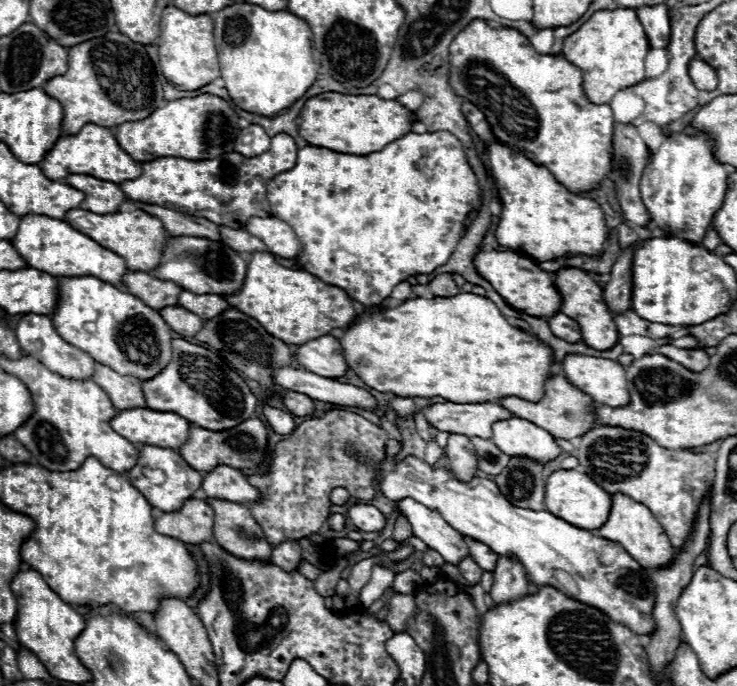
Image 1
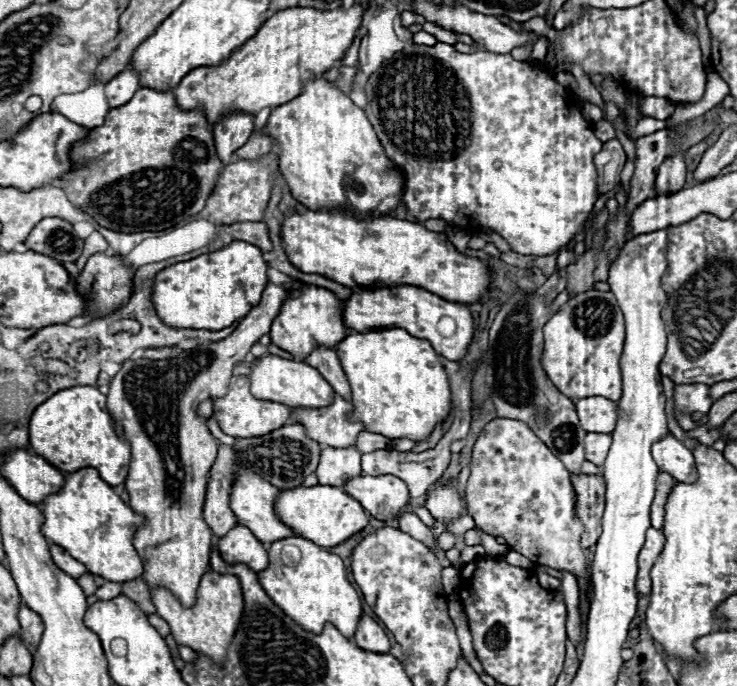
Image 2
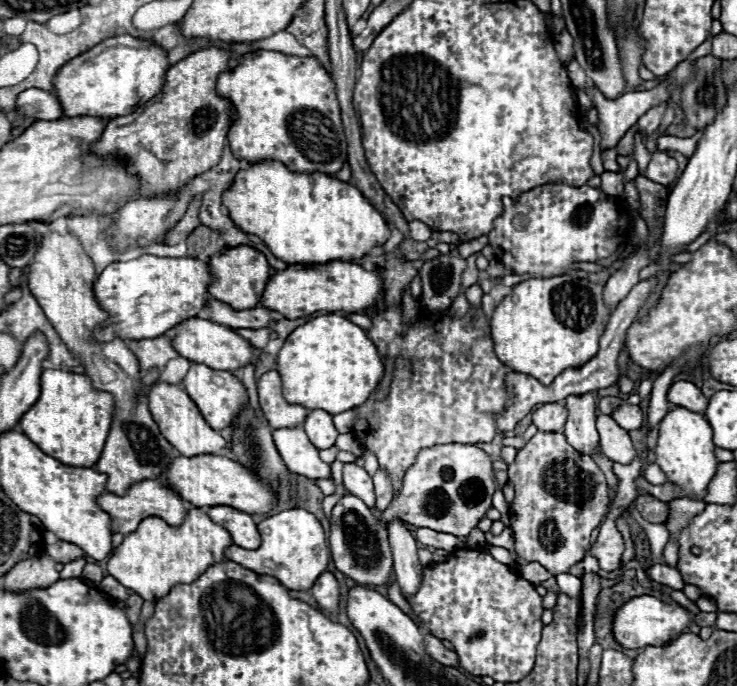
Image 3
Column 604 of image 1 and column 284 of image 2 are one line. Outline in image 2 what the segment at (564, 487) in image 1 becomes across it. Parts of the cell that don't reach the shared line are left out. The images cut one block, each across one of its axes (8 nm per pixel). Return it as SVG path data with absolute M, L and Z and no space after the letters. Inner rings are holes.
M298 486L292 490L280 492L276 500L276 514L282 518L284 524L292 526L292 530L298 532L300 538L306 538L318 546L324 548L334 548L354 534L362 532L370 524L370 516L366 510L360 506L358 500L354 500L348 492L344 492L338 486Z

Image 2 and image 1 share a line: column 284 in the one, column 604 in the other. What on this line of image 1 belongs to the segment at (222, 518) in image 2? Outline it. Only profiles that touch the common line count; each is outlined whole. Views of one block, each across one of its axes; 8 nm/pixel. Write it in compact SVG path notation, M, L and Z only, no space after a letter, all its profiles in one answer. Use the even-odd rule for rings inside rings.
M596 426L588 430L582 436L578 460L584 470L588 470L588 476L608 494L622 492L634 502L644 504L664 526L676 548L684 548L702 500L714 486L716 474L714 458L710 454L668 450L656 444L648 434L620 426Z

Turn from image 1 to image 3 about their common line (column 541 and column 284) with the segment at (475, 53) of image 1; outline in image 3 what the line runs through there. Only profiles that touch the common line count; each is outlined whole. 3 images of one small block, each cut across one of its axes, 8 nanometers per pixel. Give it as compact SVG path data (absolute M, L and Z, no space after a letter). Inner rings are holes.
M274 50L248 52L238 60L234 70L222 72L216 80L218 96L232 102L238 118L228 130L228 144L238 160L280 160L292 172L324 172L334 174L346 160L346 138L340 122L340 108L330 74L316 58L290 56Z

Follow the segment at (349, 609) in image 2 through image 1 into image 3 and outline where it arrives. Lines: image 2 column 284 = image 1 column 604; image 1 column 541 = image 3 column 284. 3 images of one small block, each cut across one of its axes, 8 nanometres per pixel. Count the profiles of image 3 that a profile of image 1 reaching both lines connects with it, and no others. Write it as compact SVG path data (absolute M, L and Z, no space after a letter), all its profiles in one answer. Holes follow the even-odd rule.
M290 508L284 512L278 512L258 524L258 532L262 538L260 548L256 550L244 550L236 544L228 546L224 550L226 560L232 560L248 570L254 570L258 574L268 574L278 578L288 590L310 590L316 578L326 570L328 566L328 546L324 530L314 514L310 514L304 508Z

